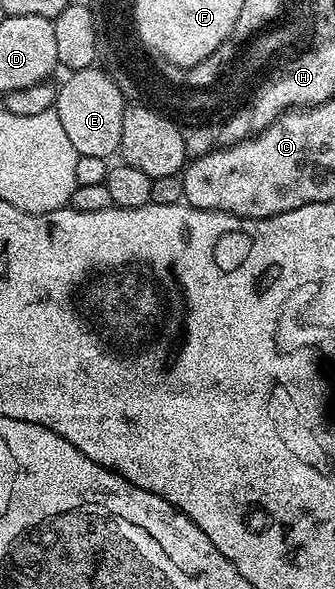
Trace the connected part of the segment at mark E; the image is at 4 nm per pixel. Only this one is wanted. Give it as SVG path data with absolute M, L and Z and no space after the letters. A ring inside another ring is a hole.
M89 68L70 72L57 90L54 111L78 155L109 159L121 146L127 102L106 71Z

